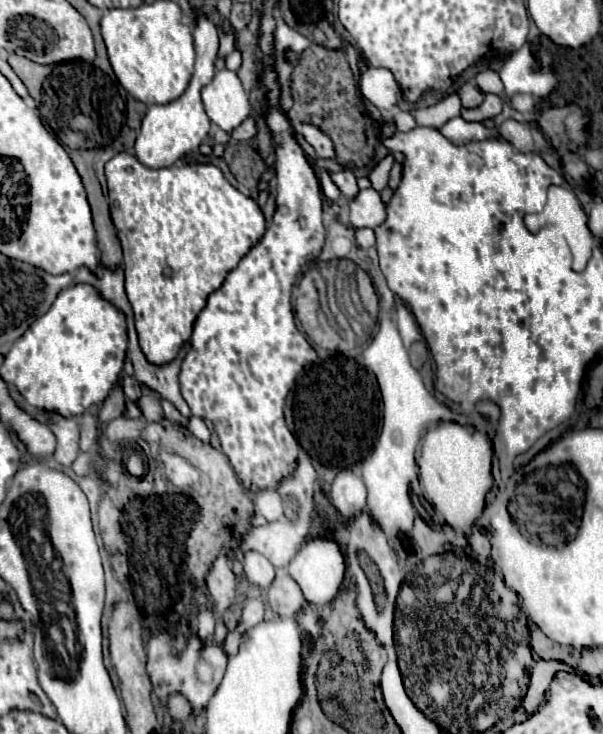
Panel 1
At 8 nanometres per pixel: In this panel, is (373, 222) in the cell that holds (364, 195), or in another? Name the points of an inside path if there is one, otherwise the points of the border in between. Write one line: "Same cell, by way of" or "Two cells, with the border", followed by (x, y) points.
Same cell, by way of (368, 210)

